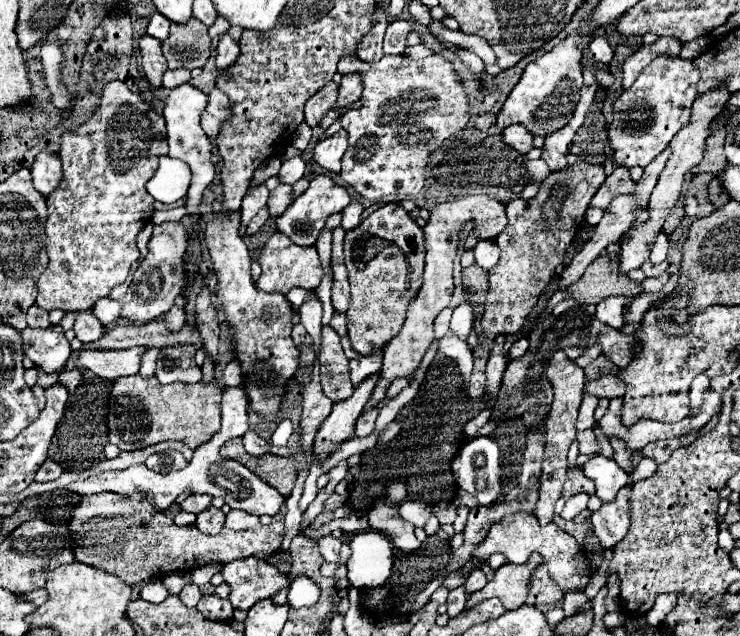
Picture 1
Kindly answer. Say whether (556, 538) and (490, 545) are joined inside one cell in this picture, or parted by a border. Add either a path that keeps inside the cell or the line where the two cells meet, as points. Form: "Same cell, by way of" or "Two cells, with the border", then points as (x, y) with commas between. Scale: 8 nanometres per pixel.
Same cell, by way of (523, 543)

